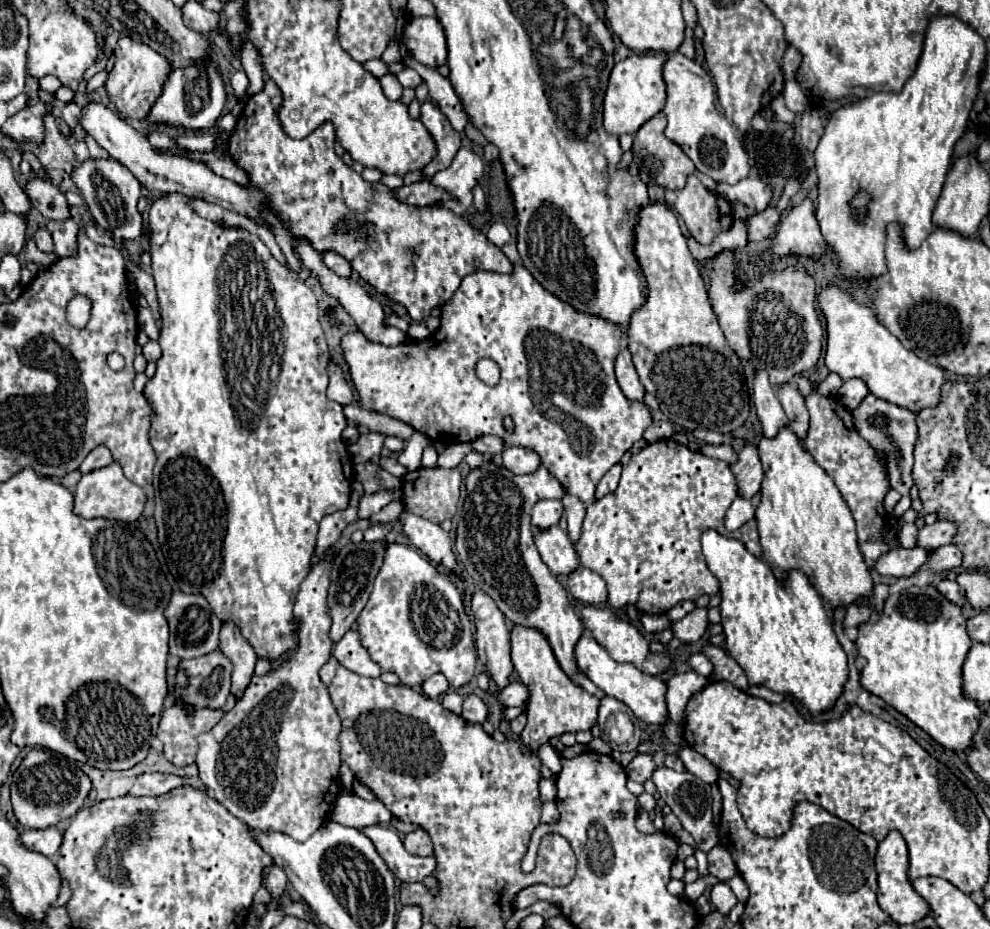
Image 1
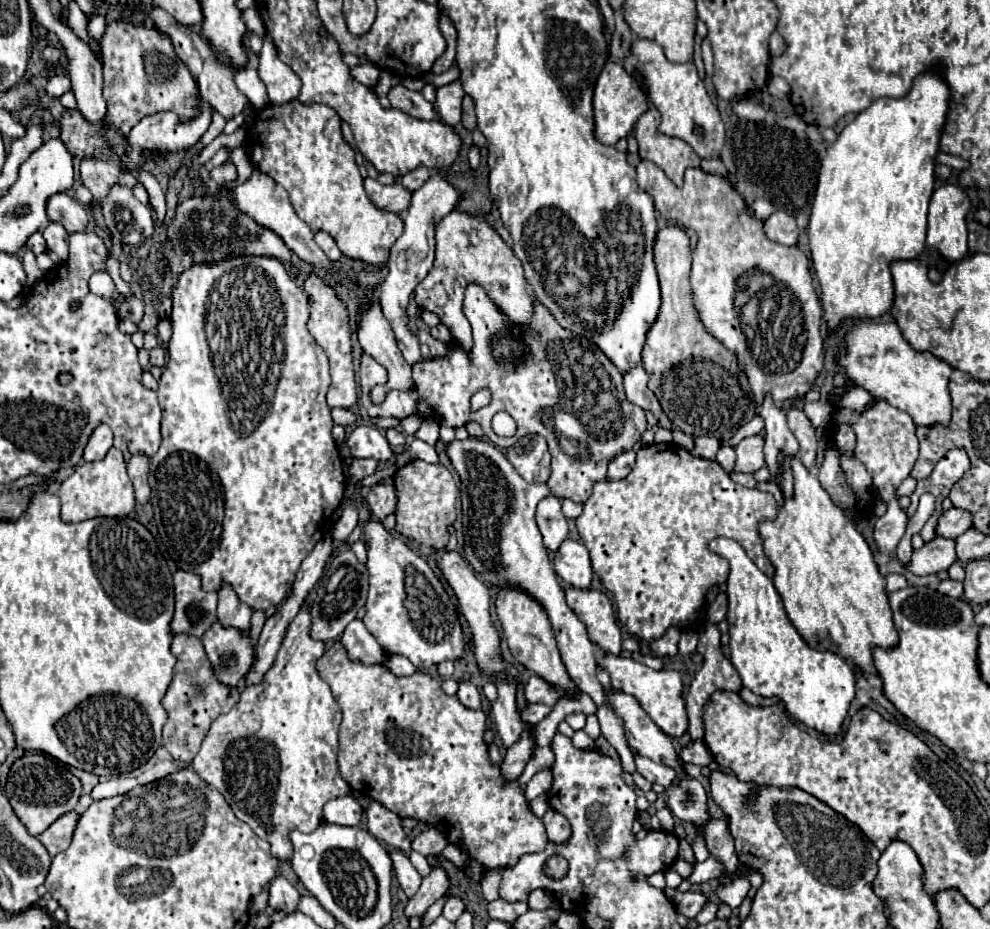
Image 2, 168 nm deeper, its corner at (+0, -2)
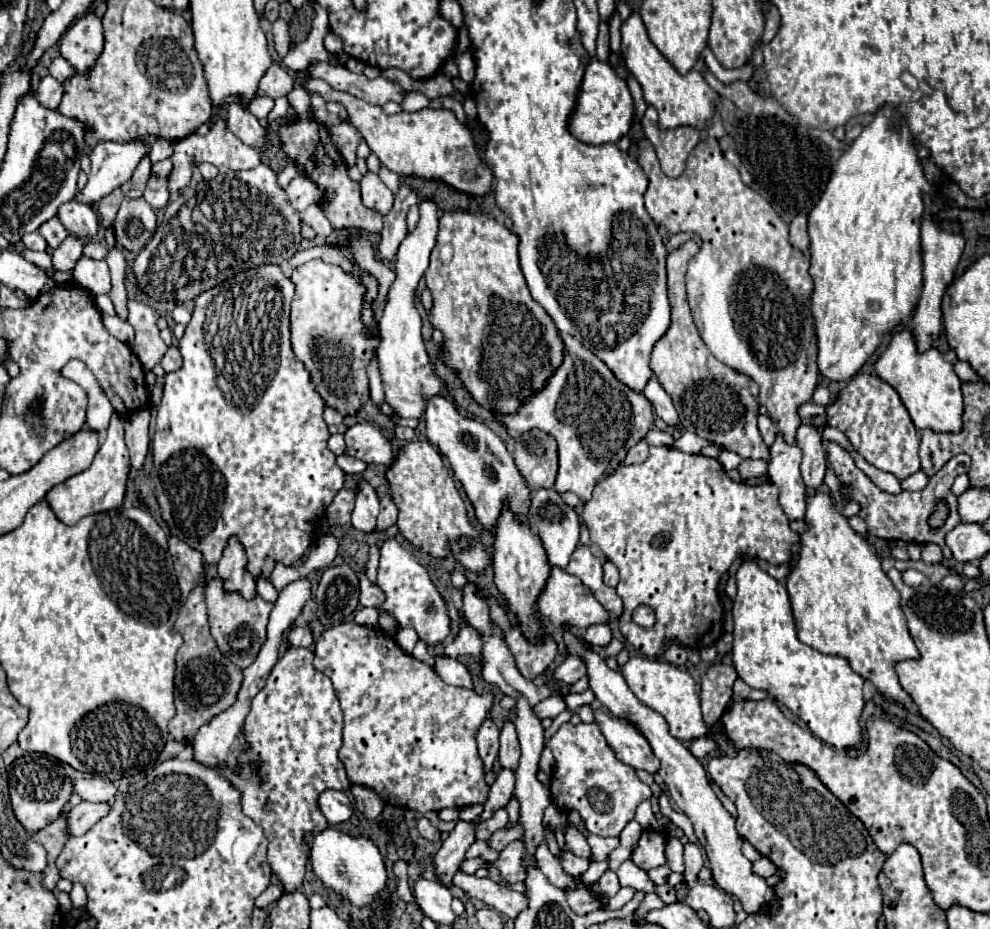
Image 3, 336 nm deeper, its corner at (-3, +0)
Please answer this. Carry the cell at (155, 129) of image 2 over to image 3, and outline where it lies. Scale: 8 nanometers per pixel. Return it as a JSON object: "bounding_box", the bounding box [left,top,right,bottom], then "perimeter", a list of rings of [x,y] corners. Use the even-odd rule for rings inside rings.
{"bounding_box":[75,140,151,204],"perimeter":[[[133,140],[127,144],[99,142],[91,154],[89,182],[75,198],[91,204],[111,194],[111,190],[123,186],[133,176],[137,164],[149,156],[149,152],[151,144],[143,140]]]}

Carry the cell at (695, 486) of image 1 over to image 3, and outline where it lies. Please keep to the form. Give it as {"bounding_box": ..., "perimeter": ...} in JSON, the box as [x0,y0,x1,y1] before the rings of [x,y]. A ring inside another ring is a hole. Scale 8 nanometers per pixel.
{"bounding_box":[581,446,799,658],"perimeter":[[[651,446],[649,458],[645,462],[619,466],[611,476],[595,486],[593,498],[583,504],[581,516],[589,528],[591,542],[601,548],[605,558],[613,562],[621,574],[617,584],[617,594],[623,600],[619,626],[623,636],[637,652],[649,658],[661,656],[665,638],[697,650],[711,646],[721,638],[723,608],[717,596],[717,584],[735,562],[735,558],[745,552],[773,566],[779,566],[791,560],[791,548],[799,540],[797,532],[789,528],[789,520],[777,496],[779,488],[771,482],[763,486],[733,482],[715,458],[657,446]],[[643,604],[651,606],[657,616],[657,622],[651,630],[639,628],[631,620],[631,612]]]}

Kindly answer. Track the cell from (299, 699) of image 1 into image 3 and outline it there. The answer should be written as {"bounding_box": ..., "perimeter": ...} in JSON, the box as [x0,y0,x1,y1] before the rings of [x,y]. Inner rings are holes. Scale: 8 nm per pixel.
{"bounding_box":[217,646,351,890],"perimeter":[[[289,646],[271,670],[265,688],[251,700],[251,710],[243,724],[247,748],[237,756],[237,768],[217,764],[217,772],[241,792],[243,814],[265,830],[265,836],[269,840],[267,858],[273,872],[283,882],[285,890],[299,888],[305,876],[307,850],[303,846],[303,834],[311,830],[325,830],[329,826],[319,808],[319,796],[329,788],[349,790],[351,786],[345,776],[343,764],[337,758],[337,752],[341,748],[341,728],[343,714],[339,708],[339,700],[329,678],[313,668],[313,652],[309,648]]]}

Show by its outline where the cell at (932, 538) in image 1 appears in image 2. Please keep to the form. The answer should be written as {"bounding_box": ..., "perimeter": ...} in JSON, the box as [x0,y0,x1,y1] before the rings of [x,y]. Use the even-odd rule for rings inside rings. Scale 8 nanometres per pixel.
{"bounding_box":[936,506,972,538],"perimeter":[[[952,506],[948,512],[944,512],[940,516],[936,534],[938,536],[944,536],[944,538],[958,538],[970,526],[972,526],[972,514],[970,512],[964,512],[962,508],[954,508]]]}

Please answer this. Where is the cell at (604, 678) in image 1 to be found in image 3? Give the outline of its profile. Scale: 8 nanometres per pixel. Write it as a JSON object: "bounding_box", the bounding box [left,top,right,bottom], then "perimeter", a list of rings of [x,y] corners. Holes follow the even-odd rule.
{"bounding_box":[621,656,709,740],"perimeter":[[[631,656],[621,666],[621,674],[631,686],[633,694],[647,706],[651,706],[655,712],[659,712],[675,738],[679,740],[695,740],[709,732],[707,726],[703,726],[701,708],[699,708],[699,684],[691,678],[687,670],[681,670],[665,660],[651,660],[645,656]]]}

